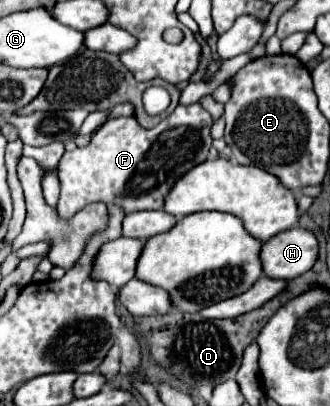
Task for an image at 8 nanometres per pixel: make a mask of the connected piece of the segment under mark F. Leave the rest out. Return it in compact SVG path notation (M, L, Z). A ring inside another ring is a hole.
M201 103L177 105L177 109L153 129L143 129L135 117L109 119L97 129L87 147L65 151L61 157L61 197L57 203L59 217L71 219L93 201L119 205L125 215L133 211L161 209L177 179L207 159L211 149L211 125L213 119Z

